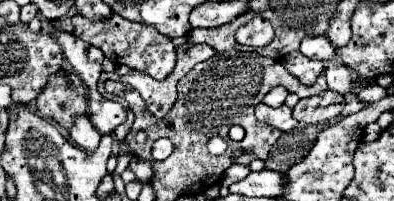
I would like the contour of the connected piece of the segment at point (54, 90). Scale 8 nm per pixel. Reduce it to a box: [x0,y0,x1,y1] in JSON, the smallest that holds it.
[36,72,86,130]

